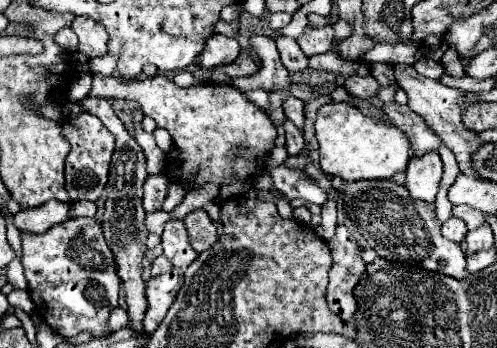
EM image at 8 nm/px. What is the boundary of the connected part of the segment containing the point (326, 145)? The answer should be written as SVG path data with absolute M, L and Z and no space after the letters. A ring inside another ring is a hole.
M330 102L318 110L316 140L320 168L330 176L342 176L346 182L390 180L396 172L406 170L410 160L410 140L398 126L372 120L356 106L344 102Z

